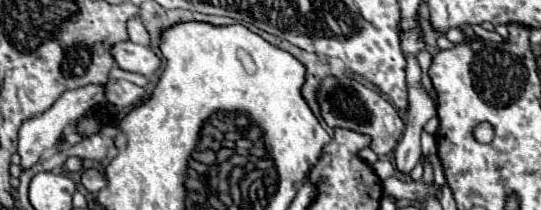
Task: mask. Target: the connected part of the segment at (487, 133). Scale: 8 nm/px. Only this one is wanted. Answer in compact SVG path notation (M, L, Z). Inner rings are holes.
M478 123L474 127L472 135L474 135L474 139L478 143L492 143L492 139L494 139L494 127L490 123Z

